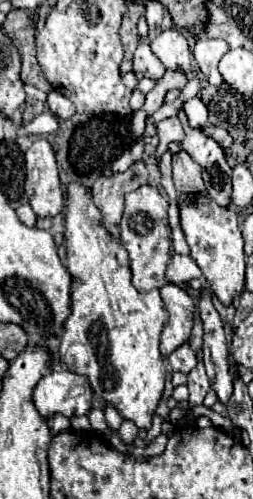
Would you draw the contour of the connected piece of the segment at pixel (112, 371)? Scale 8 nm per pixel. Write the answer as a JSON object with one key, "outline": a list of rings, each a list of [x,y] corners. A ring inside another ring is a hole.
{"outline":[[[69,182],[65,186],[65,194],[65,248],[67,268],[73,274],[73,290],[71,316],[65,322],[65,332],[59,348],[61,362],[67,364],[67,370],[89,378],[95,396],[99,396],[105,404],[115,406],[115,410],[125,420],[135,422],[139,432],[145,432],[151,428],[153,414],[157,412],[165,388],[165,360],[159,352],[159,334],[167,324],[167,310],[163,306],[159,290],[139,292],[131,284],[133,272],[129,270],[127,250],[103,228],[101,210],[95,206],[91,190],[79,182]]]}

